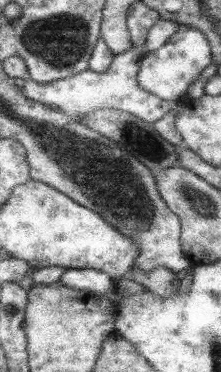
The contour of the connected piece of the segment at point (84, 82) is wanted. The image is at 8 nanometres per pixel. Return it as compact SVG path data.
M161 18L156 21L145 38L142 47L132 47L130 51L114 55L113 61L106 72L94 72L92 69L84 70L74 76L67 76L54 82L41 82L29 78L23 87L24 94L30 100L44 105L56 106L70 119L78 121L80 117L88 116L98 109L115 109L126 112L148 123L160 121L173 107L173 103L162 100L159 96L146 92L138 84L135 74L139 71L141 61L148 53L161 47L178 29L180 24Z

